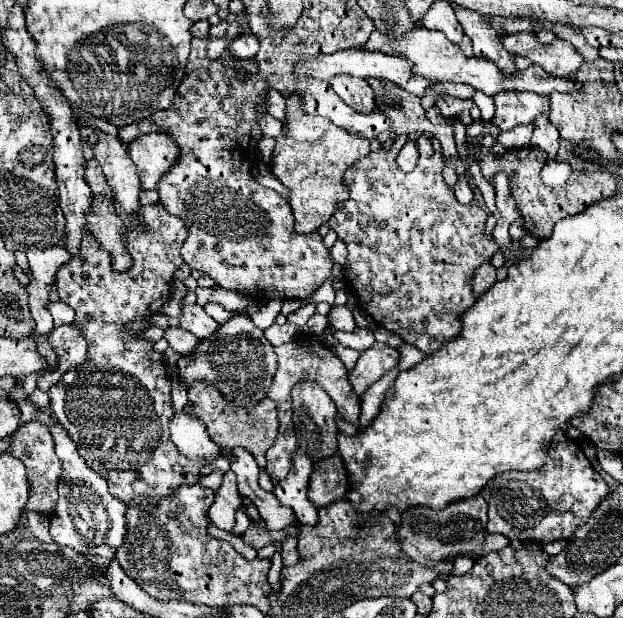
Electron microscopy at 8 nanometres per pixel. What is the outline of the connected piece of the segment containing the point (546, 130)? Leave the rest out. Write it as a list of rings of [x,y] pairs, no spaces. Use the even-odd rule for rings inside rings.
[[[547,114],[539,116],[535,120],[535,130],[533,130],[533,136],[531,136],[531,148],[545,152],[549,160],[553,160],[557,150],[559,150],[559,132],[555,130],[553,124],[549,124]]]

